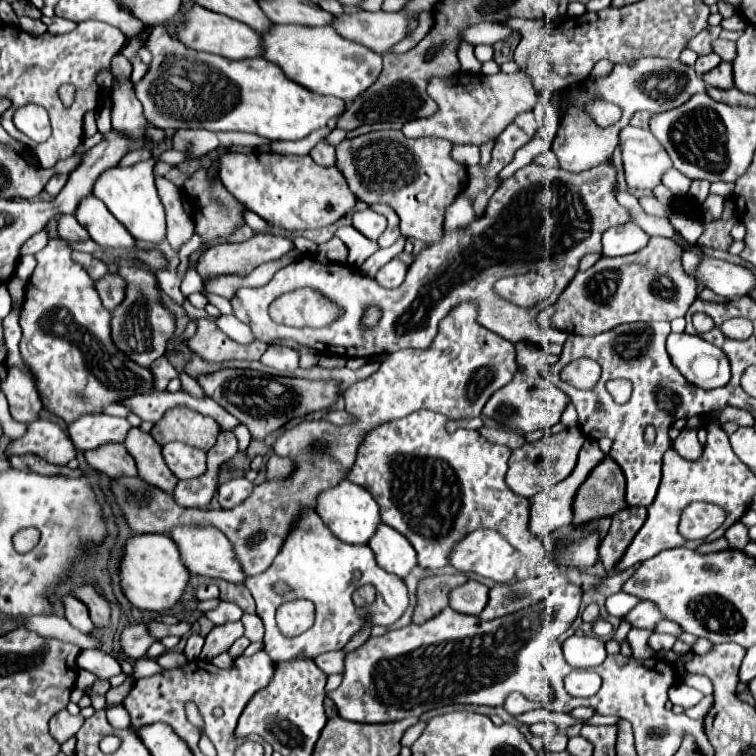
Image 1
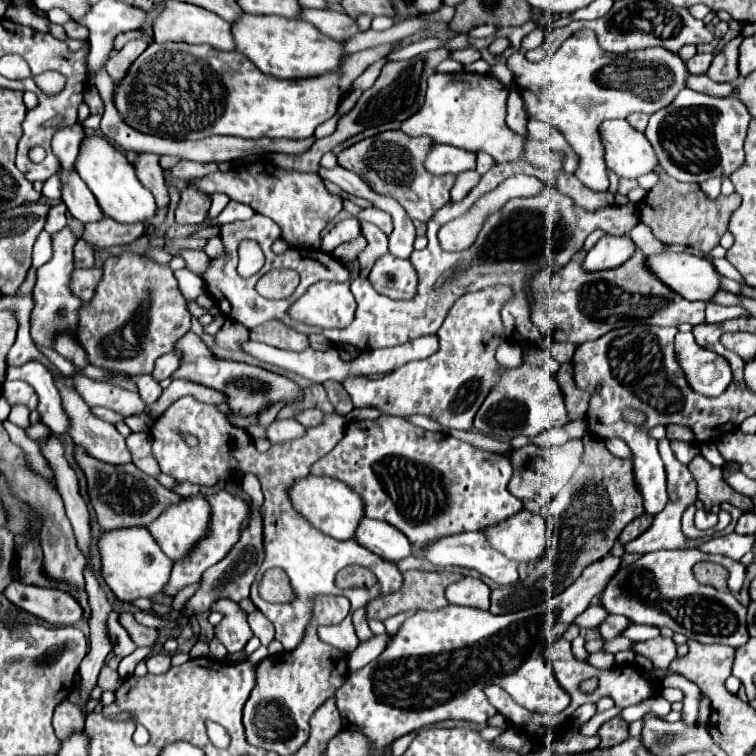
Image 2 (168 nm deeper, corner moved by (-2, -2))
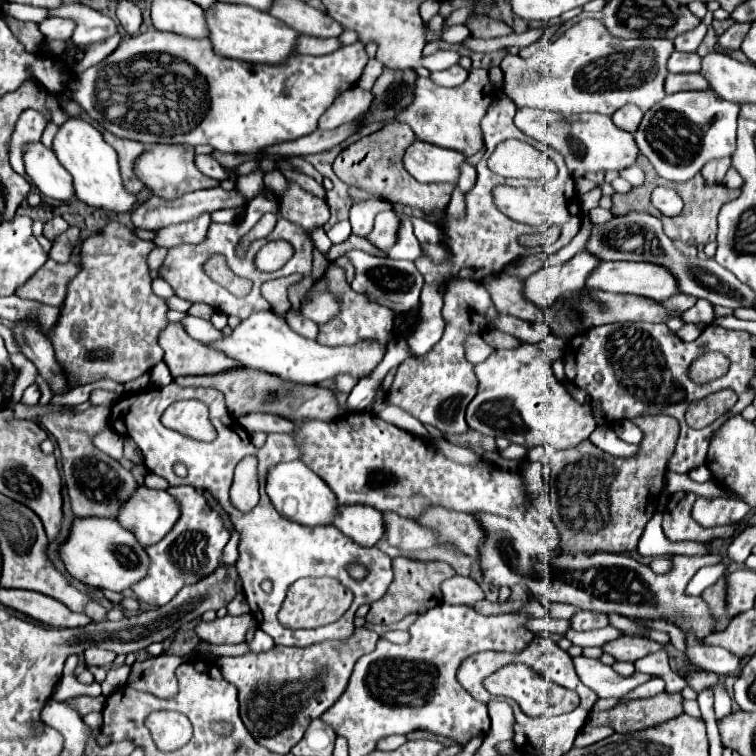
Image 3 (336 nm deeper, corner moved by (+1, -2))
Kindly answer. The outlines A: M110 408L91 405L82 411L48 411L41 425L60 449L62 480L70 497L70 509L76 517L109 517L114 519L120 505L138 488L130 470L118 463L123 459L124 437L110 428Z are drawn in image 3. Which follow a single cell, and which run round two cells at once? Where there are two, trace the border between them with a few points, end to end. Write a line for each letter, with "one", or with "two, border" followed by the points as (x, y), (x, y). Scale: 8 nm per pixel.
A: two, border (109, 426), (98, 432), (92, 438), (92, 442), (101, 451), (117, 460)

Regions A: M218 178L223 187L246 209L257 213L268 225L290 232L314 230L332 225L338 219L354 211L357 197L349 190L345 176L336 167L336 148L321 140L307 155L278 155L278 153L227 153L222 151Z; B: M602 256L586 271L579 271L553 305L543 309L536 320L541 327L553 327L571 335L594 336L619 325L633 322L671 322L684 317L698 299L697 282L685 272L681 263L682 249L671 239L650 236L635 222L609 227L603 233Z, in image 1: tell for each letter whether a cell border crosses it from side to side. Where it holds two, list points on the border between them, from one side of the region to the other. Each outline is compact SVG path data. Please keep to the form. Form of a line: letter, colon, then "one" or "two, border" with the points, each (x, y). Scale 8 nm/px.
A: two, border (307, 154), (321, 166), (335, 166)
B: two, border (650, 236), (646, 243), (634, 252), (621, 256), (602, 256)

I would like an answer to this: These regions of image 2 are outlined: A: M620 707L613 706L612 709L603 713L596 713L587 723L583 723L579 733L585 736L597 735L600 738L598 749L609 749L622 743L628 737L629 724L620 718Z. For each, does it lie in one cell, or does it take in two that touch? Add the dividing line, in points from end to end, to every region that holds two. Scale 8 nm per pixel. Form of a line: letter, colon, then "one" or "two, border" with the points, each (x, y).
A: two, border (618, 715), (603, 722), (597, 728), (596, 734)

